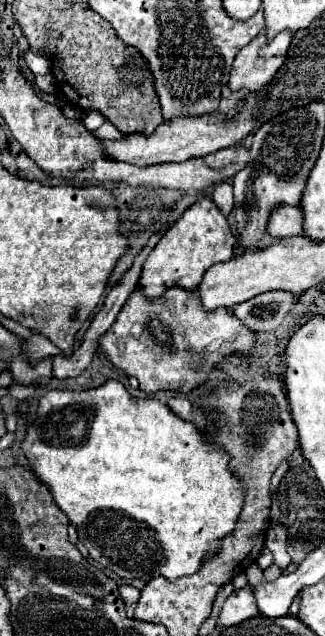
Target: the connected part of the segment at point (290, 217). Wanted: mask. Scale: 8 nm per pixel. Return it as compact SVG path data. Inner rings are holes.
M276 206L268 220L268 234L276 240L288 238L288 236L300 236L304 228L304 212L302 208L294 206Z

